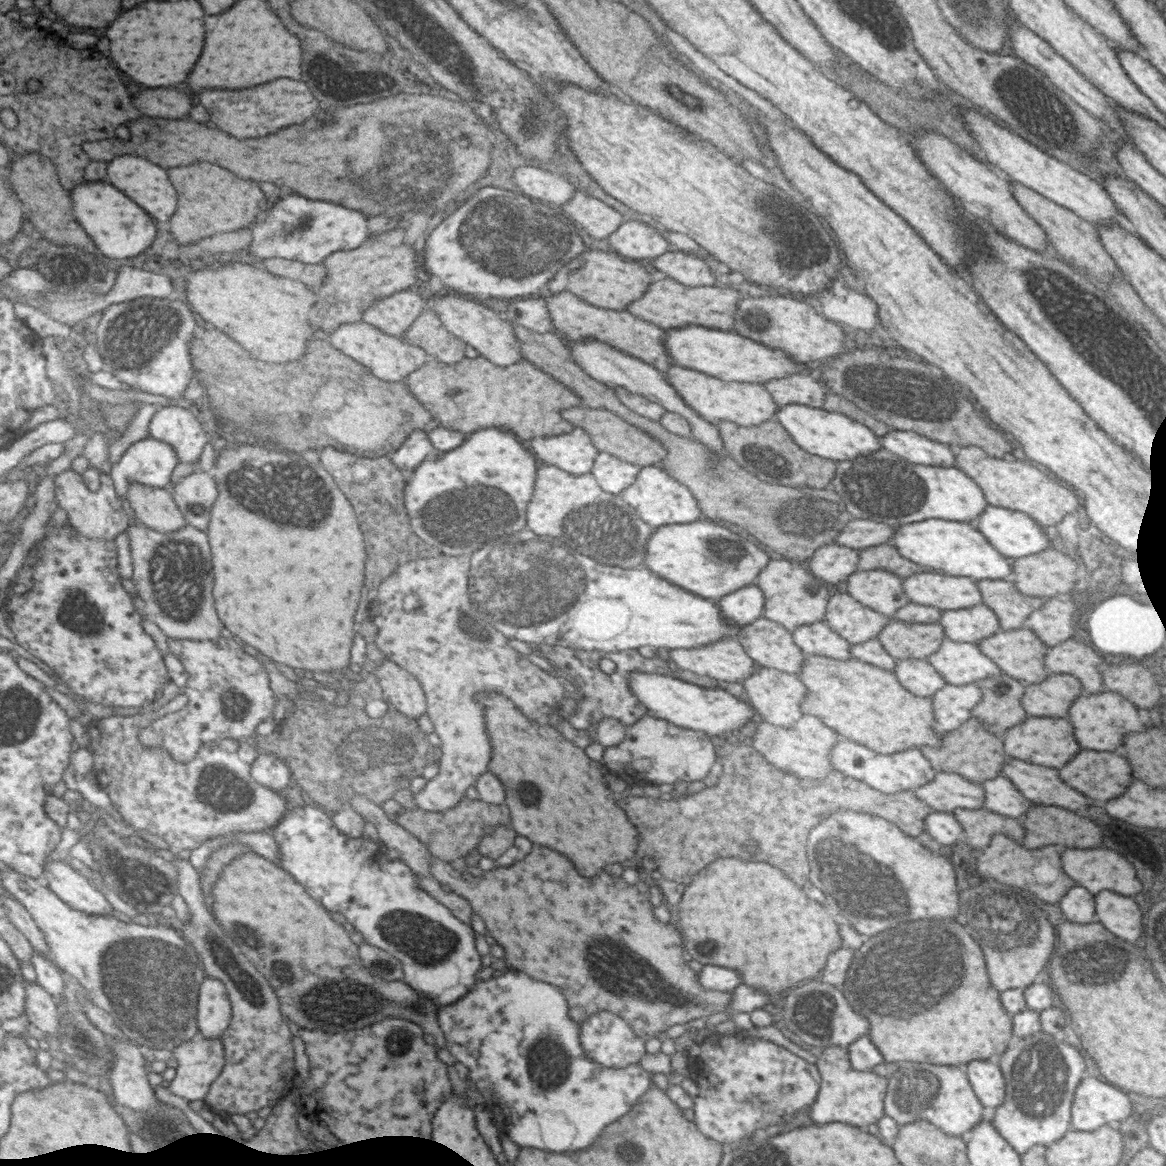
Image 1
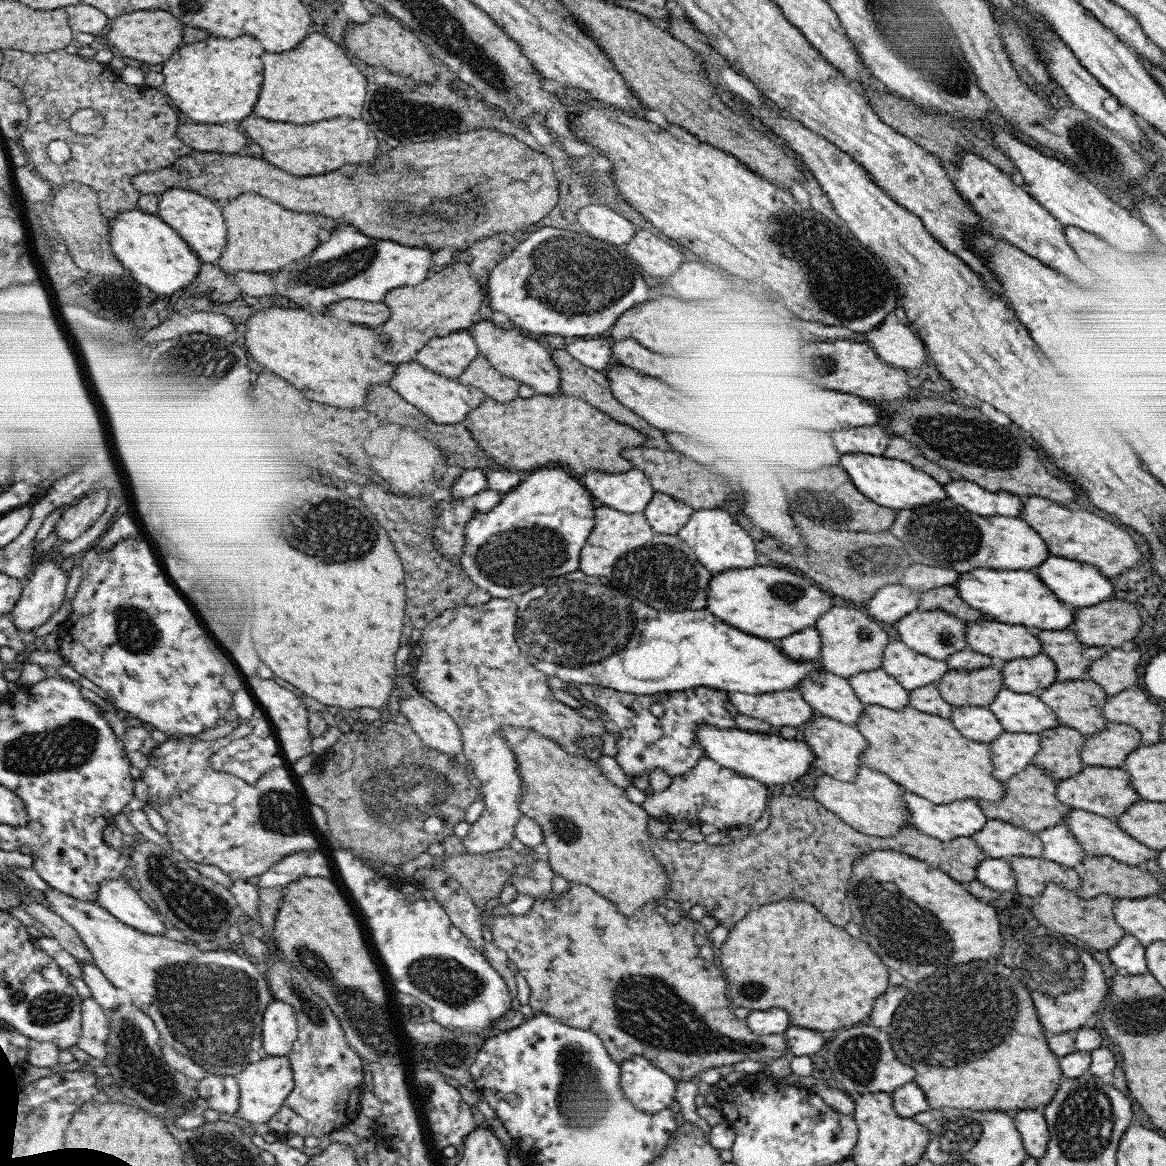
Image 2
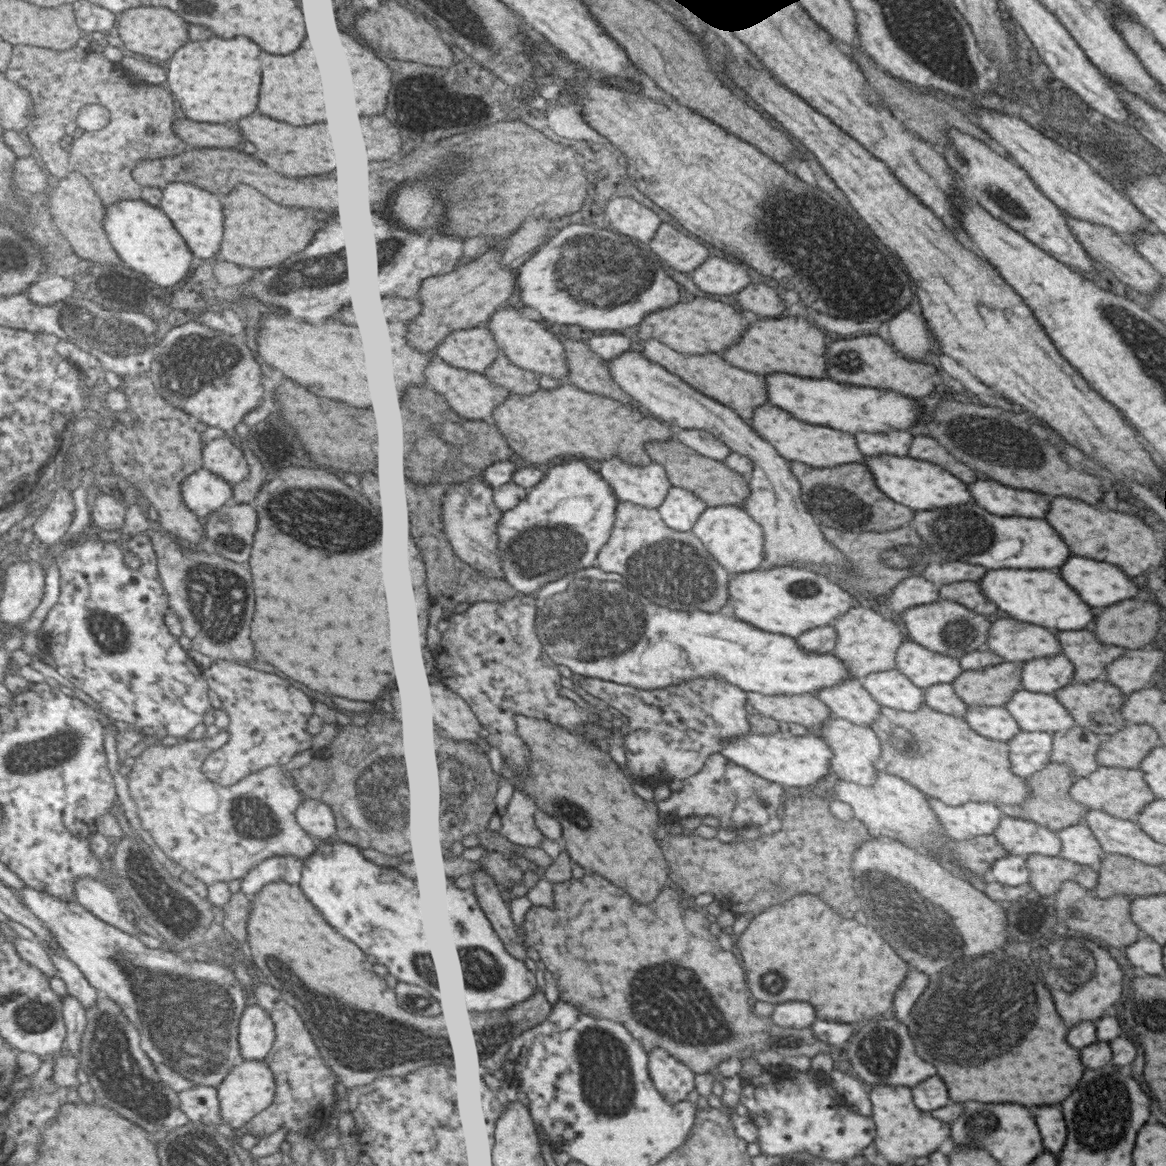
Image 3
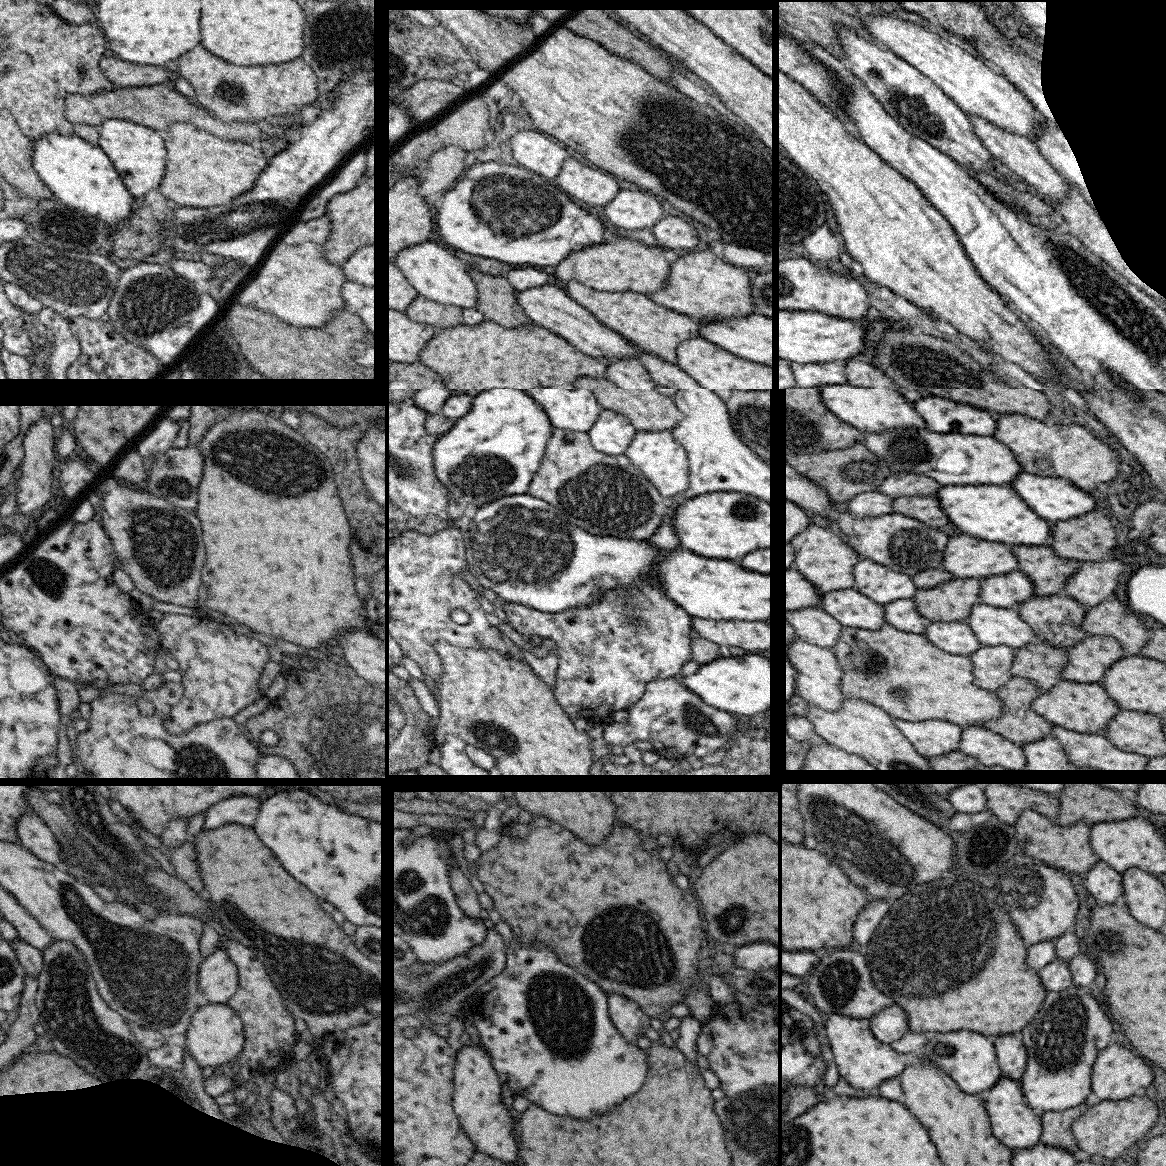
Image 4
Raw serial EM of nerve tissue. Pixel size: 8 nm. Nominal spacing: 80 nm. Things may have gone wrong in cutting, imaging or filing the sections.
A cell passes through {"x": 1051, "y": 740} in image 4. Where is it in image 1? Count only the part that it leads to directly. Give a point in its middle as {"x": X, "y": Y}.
{"x": 1000, "y": 796}

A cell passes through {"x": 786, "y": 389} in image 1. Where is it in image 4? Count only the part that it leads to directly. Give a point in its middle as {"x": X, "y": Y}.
{"x": 807, "y": 375}

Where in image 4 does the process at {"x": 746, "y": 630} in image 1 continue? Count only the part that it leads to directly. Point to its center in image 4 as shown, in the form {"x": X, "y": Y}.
{"x": 811, "y": 625}

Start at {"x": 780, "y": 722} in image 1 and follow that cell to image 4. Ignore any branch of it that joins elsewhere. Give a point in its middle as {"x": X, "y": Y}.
{"x": 817, "y": 681}

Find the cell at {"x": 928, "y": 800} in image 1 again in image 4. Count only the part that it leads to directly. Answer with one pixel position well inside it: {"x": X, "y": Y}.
{"x": 992, "y": 750}

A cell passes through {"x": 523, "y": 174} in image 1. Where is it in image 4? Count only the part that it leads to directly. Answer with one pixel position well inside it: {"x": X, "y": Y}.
{"x": 531, "y": 150}

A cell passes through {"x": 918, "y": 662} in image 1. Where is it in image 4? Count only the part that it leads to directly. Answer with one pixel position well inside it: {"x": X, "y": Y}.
{"x": 957, "y": 639}

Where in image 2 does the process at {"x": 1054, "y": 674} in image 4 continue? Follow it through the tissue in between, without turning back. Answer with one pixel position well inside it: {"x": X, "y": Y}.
{"x": 1060, "y": 748}

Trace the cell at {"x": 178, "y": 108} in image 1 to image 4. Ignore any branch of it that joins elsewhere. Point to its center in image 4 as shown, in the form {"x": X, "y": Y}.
{"x": 124, "y": 75}

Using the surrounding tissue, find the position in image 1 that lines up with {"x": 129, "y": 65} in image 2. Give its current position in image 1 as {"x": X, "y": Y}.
{"x": 74, "y": 30}

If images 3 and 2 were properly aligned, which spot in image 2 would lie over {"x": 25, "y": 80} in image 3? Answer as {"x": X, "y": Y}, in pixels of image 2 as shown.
{"x": 16, "y": 85}

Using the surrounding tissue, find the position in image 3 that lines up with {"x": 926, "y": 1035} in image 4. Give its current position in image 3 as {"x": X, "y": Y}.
{"x": 970, "y": 1104}

